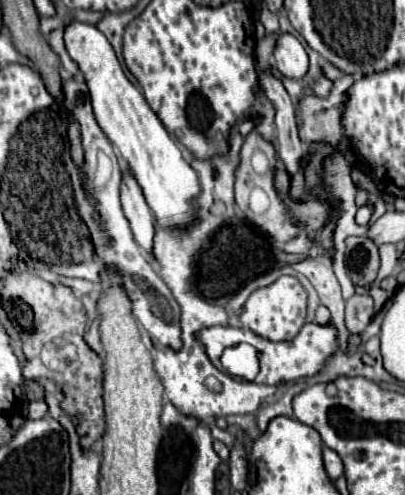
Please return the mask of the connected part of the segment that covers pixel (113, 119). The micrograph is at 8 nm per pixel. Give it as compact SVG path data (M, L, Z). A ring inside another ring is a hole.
M71 22L65 28L65 46L69 56L79 64L89 86L95 118L107 138L119 148L125 168L135 176L143 196L157 220L157 226L167 230L187 232L199 224L199 178L191 164L183 158L179 144L169 136L157 114L149 108L141 90L127 80L123 68L109 44L95 24Z

